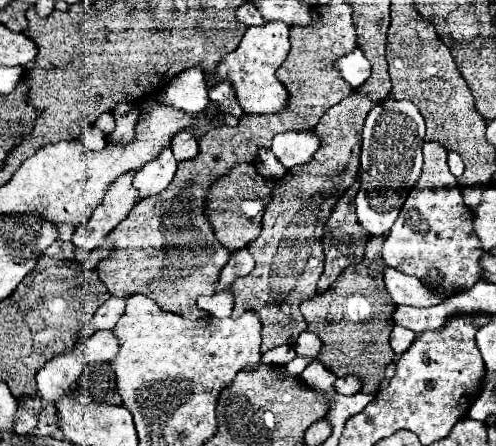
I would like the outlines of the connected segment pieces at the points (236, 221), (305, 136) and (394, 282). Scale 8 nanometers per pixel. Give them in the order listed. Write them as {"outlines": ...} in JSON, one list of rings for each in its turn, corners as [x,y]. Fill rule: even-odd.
{"outlines":[[[[210,209],[208,219],[212,219],[214,235],[228,251],[248,247],[262,229],[262,215],[246,217],[240,209]]],[[[314,129],[290,131],[290,133],[280,133],[274,137],[272,151],[284,169],[292,169],[298,163],[284,163],[286,159],[294,159],[294,157],[302,155],[302,151],[304,151],[304,153],[308,153],[306,161],[310,161],[310,153],[318,151],[318,145],[320,145],[320,137],[316,135]],[[278,153],[286,153],[286,155],[278,155]]],[[[388,267],[384,271],[384,283],[396,305],[410,305],[410,307],[432,307],[456,293],[456,291],[450,291],[442,297],[440,293],[428,291],[420,283],[420,279],[416,279],[412,275],[404,275],[392,267]]]]}

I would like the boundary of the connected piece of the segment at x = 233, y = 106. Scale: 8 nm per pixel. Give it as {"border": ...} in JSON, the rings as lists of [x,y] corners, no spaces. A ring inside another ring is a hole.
{"border":[[[224,81],[224,83],[220,83],[220,85],[216,85],[214,89],[210,89],[210,101],[216,105],[216,109],[218,109],[218,113],[222,113],[222,115],[234,115],[234,117],[242,117],[242,109],[240,109],[240,105],[238,105],[238,101],[236,101],[236,95],[234,95],[234,89],[232,89],[232,85],[228,85],[228,81]]]}

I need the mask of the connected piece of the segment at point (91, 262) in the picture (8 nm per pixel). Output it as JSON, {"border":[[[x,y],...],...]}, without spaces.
{"border":[[[106,247],[92,251],[92,253],[82,261],[82,265],[80,265],[80,267],[82,267],[84,271],[92,271],[92,269],[94,269],[94,267],[96,267],[104,257],[106,257],[106,253],[108,253],[108,249],[106,249]]]}

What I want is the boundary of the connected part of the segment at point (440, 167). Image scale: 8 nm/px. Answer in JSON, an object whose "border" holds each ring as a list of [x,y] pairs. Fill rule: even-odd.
{"border":[[[426,143],[422,179],[430,179],[432,185],[456,185],[456,177],[450,173],[446,161],[448,151],[440,143]]]}

